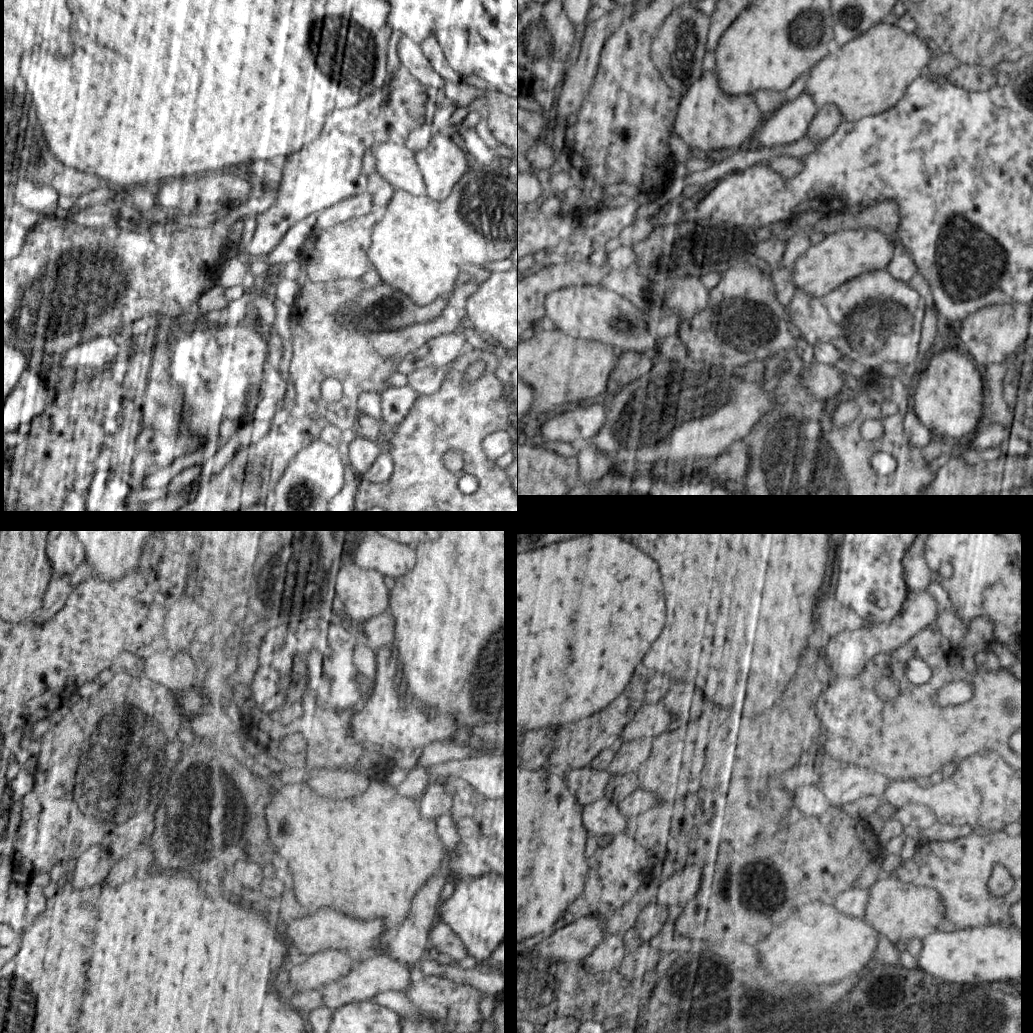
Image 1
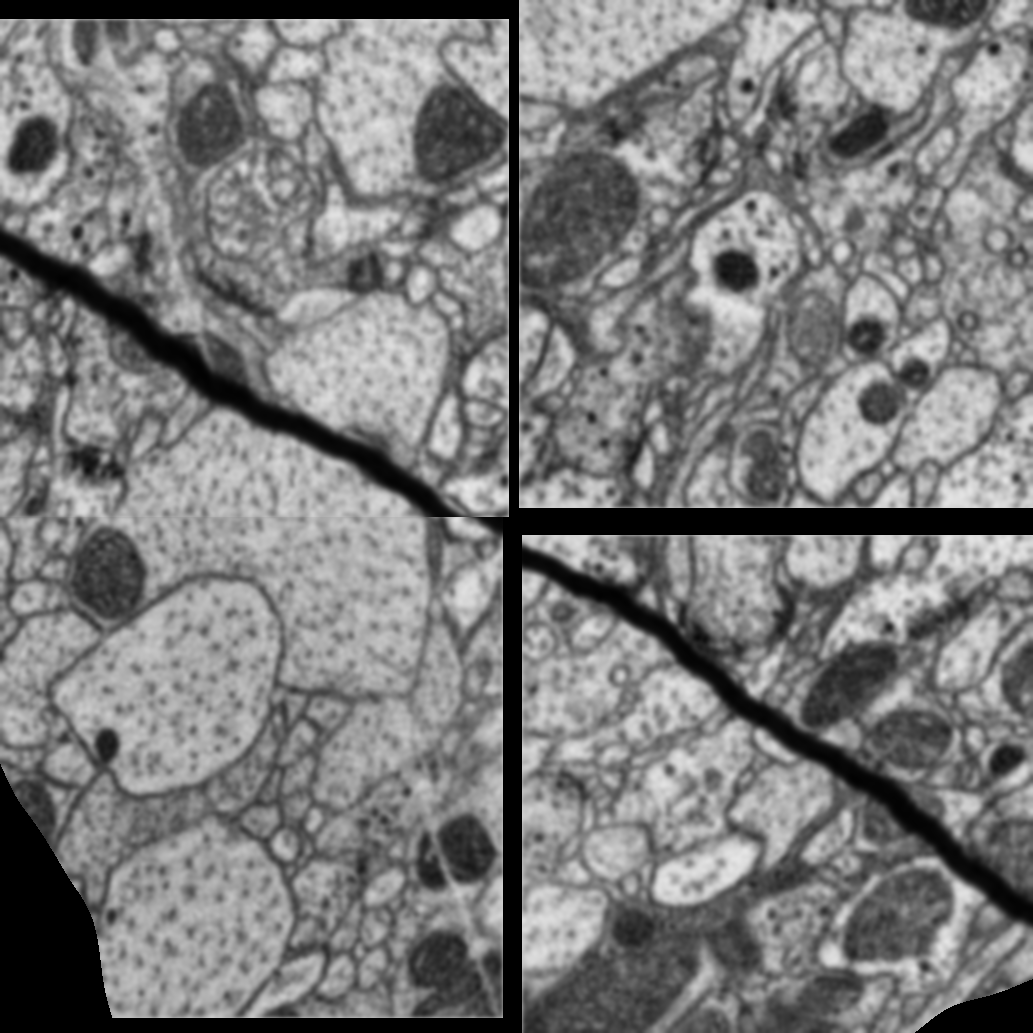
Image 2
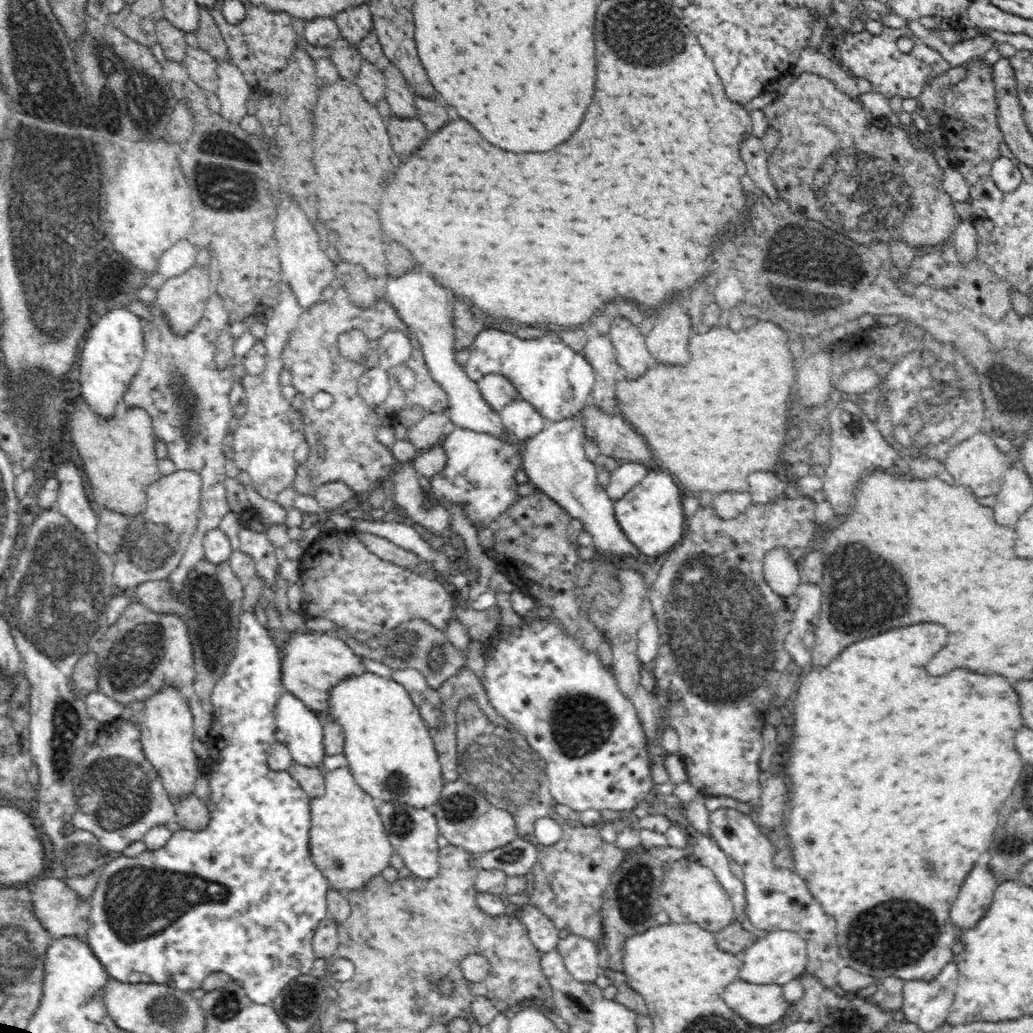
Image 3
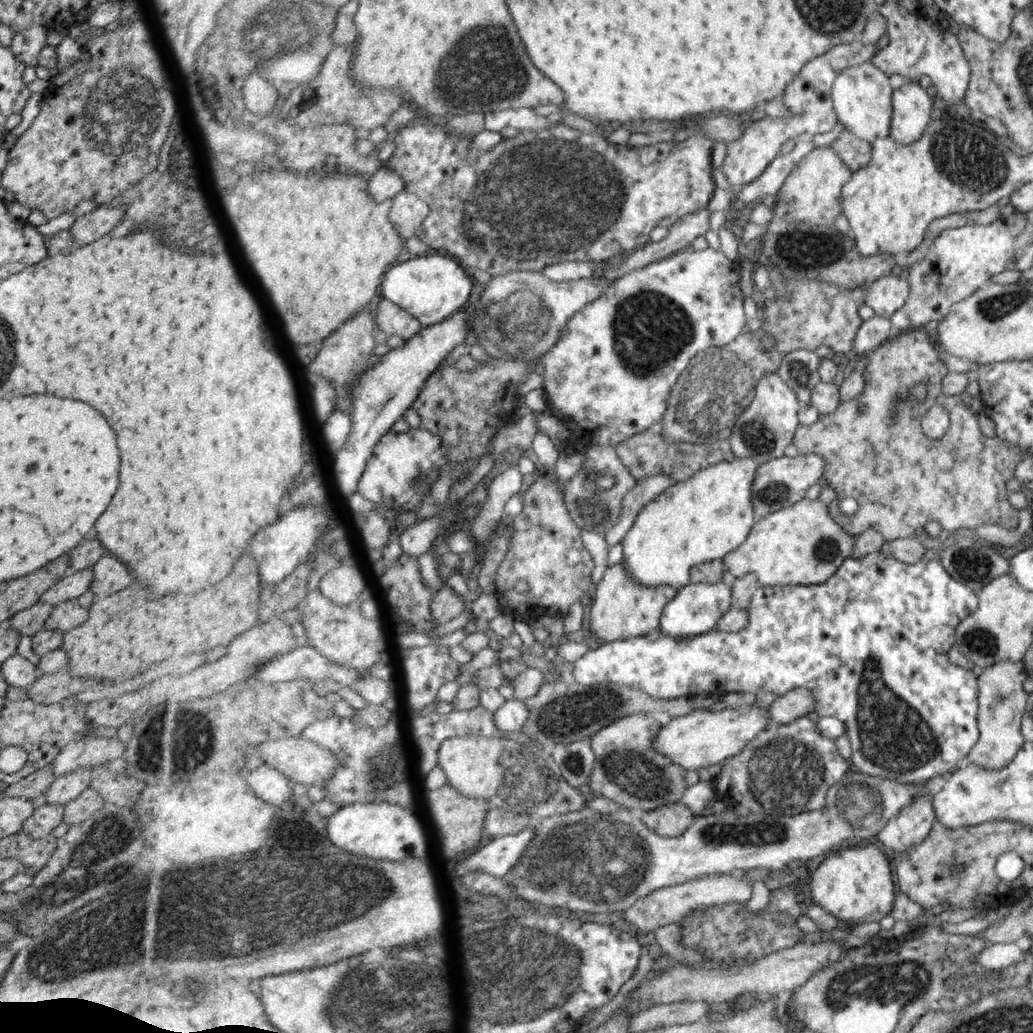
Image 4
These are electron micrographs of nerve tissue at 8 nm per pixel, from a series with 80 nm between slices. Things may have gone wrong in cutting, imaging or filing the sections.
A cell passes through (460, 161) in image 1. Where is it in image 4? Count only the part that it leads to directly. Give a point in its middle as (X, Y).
(911, 105)

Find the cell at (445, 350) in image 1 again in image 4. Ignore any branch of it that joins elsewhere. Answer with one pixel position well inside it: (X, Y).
(884, 296)

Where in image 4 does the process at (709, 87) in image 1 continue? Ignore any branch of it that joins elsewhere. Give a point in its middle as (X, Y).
(623, 609)

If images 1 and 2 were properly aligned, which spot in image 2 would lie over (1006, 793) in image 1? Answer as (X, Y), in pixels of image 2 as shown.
(691, 693)

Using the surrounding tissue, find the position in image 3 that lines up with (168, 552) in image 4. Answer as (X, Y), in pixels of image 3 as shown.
(416, 184)

